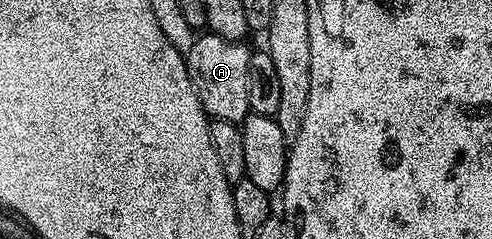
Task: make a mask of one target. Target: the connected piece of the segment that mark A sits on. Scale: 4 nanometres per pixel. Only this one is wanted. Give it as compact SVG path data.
M207 31L201 32L193 40L190 51L186 54L188 74L209 118L240 123L248 116L249 74L253 50L246 46L244 41L222 39Z

